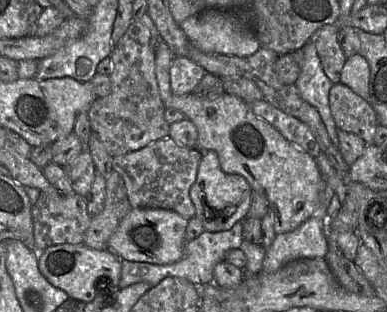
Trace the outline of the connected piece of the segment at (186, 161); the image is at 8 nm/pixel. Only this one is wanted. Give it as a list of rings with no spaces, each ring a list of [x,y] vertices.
[[[165,137],[141,149],[113,157],[112,169],[122,177],[132,208],[171,210],[189,220],[195,216],[189,190],[196,180],[201,157],[198,149],[184,147],[171,137]]]

